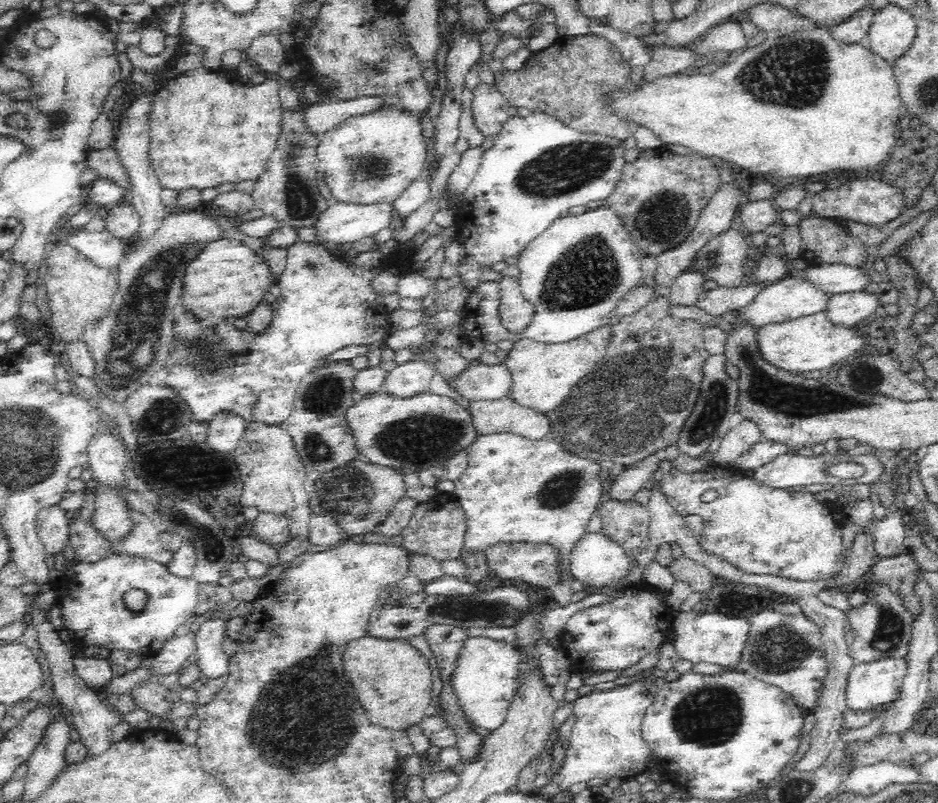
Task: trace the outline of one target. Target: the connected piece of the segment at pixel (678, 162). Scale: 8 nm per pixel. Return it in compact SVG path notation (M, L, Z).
M642 150L636 160L625 164L616 190L605 202L617 212L630 242L647 256L657 257L680 246L693 232L704 207L721 185L720 164L715 158L695 153L683 156Z

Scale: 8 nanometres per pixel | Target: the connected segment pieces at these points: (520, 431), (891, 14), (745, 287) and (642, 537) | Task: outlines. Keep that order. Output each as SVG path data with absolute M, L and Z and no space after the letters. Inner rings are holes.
M505 397L498 400L468 401L464 407L470 413L472 424L480 435L510 433L528 440L540 440L550 430L549 418L546 418L548 415L518 407Z
M886 3L873 16L868 36L871 50L892 63L914 40L917 22L901 6Z
M748 283L733 287L718 285L714 290L704 291L698 297L696 306L714 317L722 316L749 303L760 289L759 286Z
M604 498L597 506L601 518L601 533L617 542L625 552L638 552L647 542L650 511L633 500L620 502Z

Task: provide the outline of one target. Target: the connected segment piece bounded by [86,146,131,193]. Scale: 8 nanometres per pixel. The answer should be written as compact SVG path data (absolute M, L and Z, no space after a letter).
M114 146L105 149L91 149L87 153L86 166L96 172L99 178L106 178L124 189L130 189L131 184L126 170L120 164Z

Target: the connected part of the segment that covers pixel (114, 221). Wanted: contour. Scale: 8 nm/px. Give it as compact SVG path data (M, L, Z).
M121 202L110 210L105 219L105 228L114 238L130 243L140 230L140 213L133 204Z

